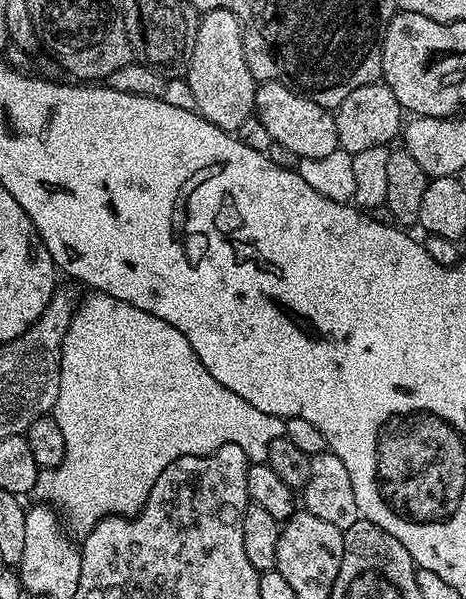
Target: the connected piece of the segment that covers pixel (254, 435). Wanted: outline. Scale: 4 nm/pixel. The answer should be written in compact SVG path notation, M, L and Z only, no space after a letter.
M94 292L89 296L91 298L83 306L81 303L75 309L74 318L70 321L70 327L62 341L60 392L56 396L52 416L56 420L56 424L60 424L60 433L64 435L64 452L66 455L64 460L60 460L56 469L39 469L38 479L32 491L33 497L38 497L35 499L39 503L50 508L59 506L62 509L63 515L61 514L61 517L64 519L65 525L71 531L74 529L79 536L85 536L100 520L115 516L133 516L142 510L156 484L156 480L160 480L160 476L166 472L168 464L172 464L176 460L196 458L199 454L211 454L213 450L224 444L236 444L244 448L246 457L250 459L251 463L265 463L268 448L272 448L272 440L286 437L286 419L277 418L268 412L260 412L260 408L252 408L252 404L248 404L248 400L236 396L236 392L232 392L220 380L216 380L216 376L212 376L212 372L208 372L208 368L204 368L204 364L200 364L196 352L192 352L192 344L188 344L188 340L179 330L172 328L172 324L160 320L160 316L152 316L132 304L121 302L101 292Z

